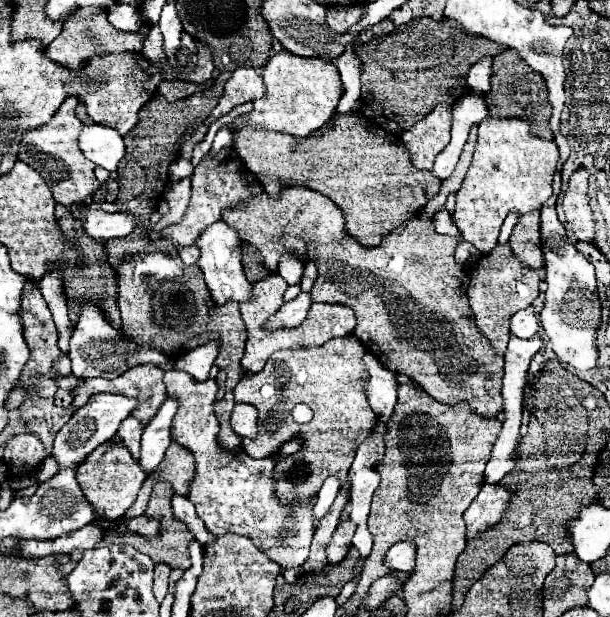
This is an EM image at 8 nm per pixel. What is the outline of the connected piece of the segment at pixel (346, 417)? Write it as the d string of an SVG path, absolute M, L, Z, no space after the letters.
M353 334L347 338L333 338L323 346L301 346L293 350L277 350L267 360L261 372L245 374L233 388L235 402L253 404L259 412L259 422L261 422L261 416L291 416L291 410L297 402L307 404L313 410L313 420L305 424L305 432L303 432L305 450L285 460L291 466L289 470L291 482L311 482L311 484L317 484L317 490L319 490L327 476L337 476L341 482L347 480L349 464L353 462L353 456L361 446L361 440L365 440L365 436L369 436L369 432L377 424L377 416L371 410L365 394L365 380L369 378L369 372L363 364L363 356L365 356L365 346Z

